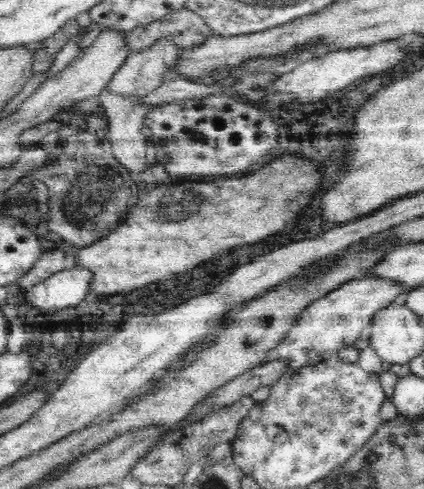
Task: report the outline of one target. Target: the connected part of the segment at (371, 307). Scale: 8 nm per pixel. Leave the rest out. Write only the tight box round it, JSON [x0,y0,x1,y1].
[260,274,407,373]

